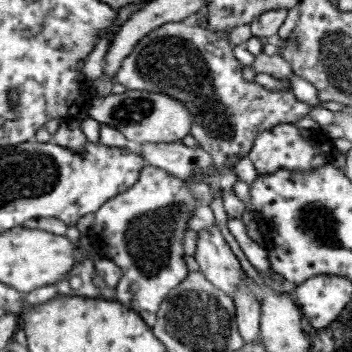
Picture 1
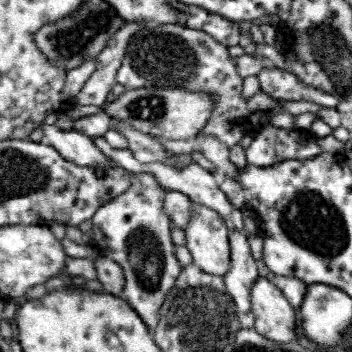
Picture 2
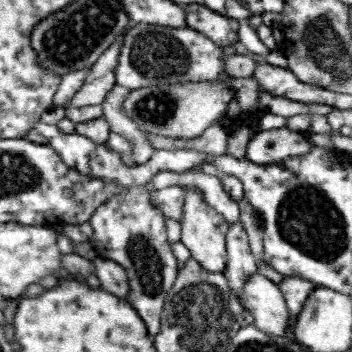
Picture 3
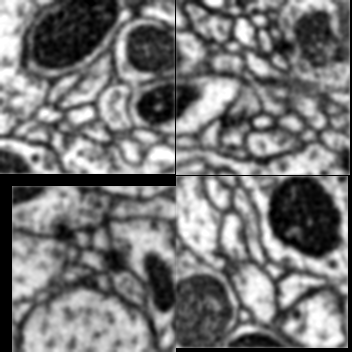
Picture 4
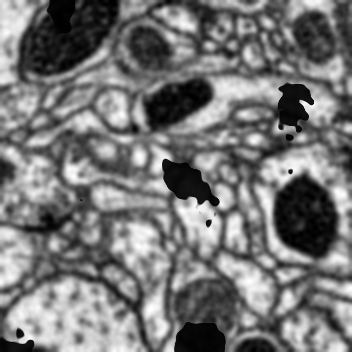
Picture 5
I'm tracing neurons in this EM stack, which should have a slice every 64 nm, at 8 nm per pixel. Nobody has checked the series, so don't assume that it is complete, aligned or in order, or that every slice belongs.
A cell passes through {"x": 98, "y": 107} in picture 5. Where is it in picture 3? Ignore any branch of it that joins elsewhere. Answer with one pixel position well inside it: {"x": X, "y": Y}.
{"x": 143, "y": 149}

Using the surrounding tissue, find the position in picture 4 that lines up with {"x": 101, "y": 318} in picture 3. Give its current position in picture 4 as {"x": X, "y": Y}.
{"x": 113, "y": 327}

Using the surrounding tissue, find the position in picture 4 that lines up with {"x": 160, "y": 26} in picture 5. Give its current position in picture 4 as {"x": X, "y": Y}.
{"x": 158, "y": 23}

